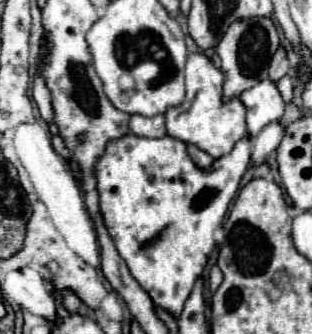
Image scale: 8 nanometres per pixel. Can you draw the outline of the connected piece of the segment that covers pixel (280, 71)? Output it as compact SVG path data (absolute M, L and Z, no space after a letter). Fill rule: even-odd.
M277 49L277 53L271 59L271 65L269 65L269 81L277 83L283 75L287 75L287 71L289 71L287 51L285 49Z

